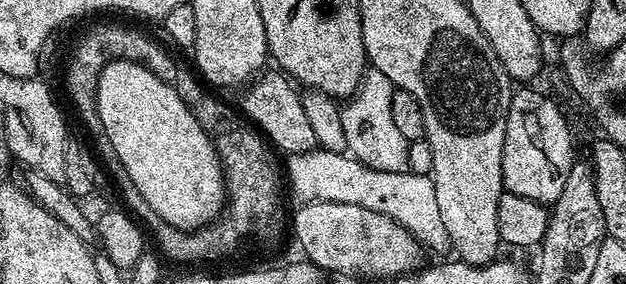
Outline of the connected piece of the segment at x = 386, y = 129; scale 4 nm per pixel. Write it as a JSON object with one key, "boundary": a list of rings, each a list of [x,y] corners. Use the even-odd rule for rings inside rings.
{"boundary":[[[370,69],[361,79],[361,87],[356,94],[340,107],[343,129],[346,136],[348,153],[359,159],[367,168],[375,168],[379,172],[403,172],[409,169],[409,143],[395,128],[395,119],[391,116],[391,100],[394,84],[383,72]]]}

